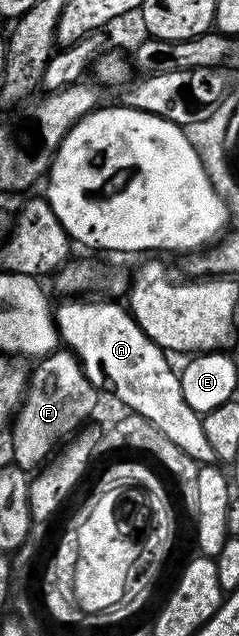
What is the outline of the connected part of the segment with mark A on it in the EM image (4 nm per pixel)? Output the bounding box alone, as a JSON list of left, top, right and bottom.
[55,301,217,465]

